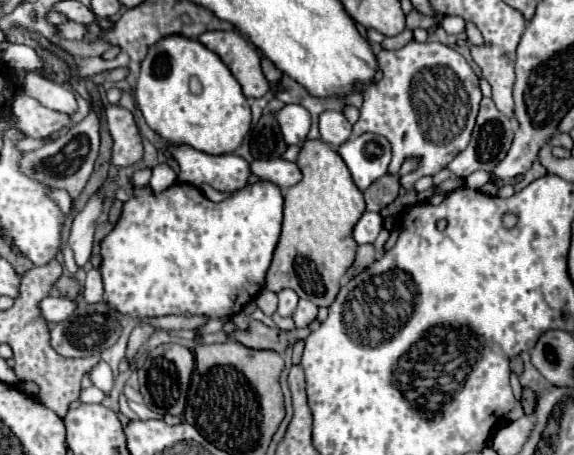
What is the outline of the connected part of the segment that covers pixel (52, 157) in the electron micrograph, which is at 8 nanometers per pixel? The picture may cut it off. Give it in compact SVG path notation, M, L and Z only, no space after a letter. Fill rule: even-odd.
M90 107L90 115L78 123L78 125L72 125L70 131L62 137L58 137L54 143L48 143L48 145L42 145L40 149L34 149L34 151L26 151L22 153L20 161L18 161L18 167L20 171L50 187L50 189L64 189L68 191L68 195L72 197L72 203L76 203L80 191L84 189L90 173L92 173L92 167L94 167L94 161L98 157L98 147L100 147L100 135L98 135L98 119Z

